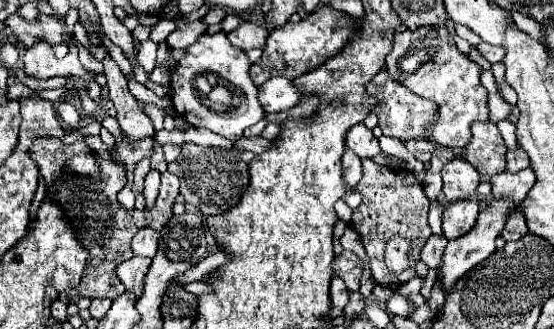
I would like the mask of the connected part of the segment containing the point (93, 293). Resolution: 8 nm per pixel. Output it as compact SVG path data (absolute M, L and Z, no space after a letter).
M37 138L37 142L33 142L29 146L29 156L37 162L39 172L47 182L47 194L61 204L65 216L77 230L81 244L89 250L89 260L87 260L85 272L81 276L81 284L69 292L59 294L59 300L65 304L75 304L79 298L111 298L111 300L115 300L117 296L121 296L125 292L125 286L115 276L115 268L121 262L133 258L133 250L131 250L133 236L141 228L161 230L161 226L165 226L171 220L173 204L175 204L175 198L179 196L179 178L169 172L163 172L163 182L161 182L161 190L159 190L155 206L151 210L127 212L117 200L117 194L125 186L125 168L123 166L119 166L115 162L107 162L99 154L95 154L97 162L101 166L101 176L103 176L99 182L95 182L91 178L81 178L81 176L71 180L63 174L65 162L81 152L93 154L91 148L83 140L67 146L57 138Z

